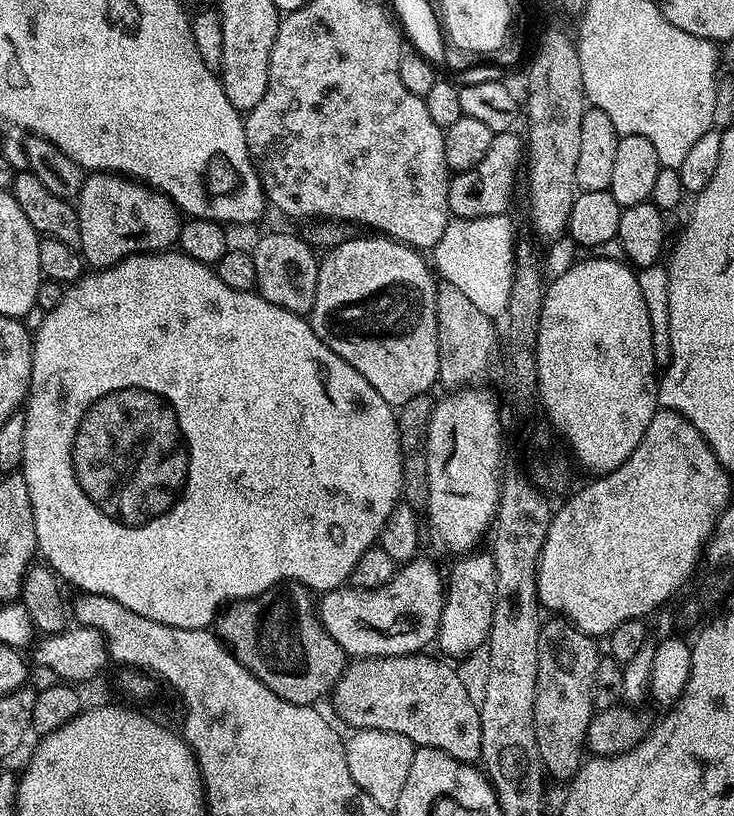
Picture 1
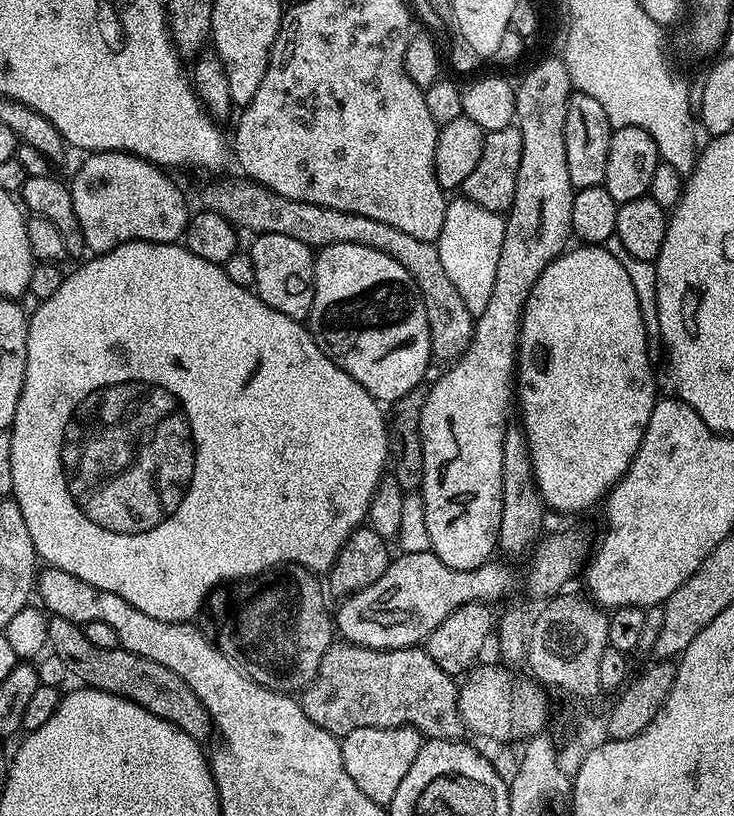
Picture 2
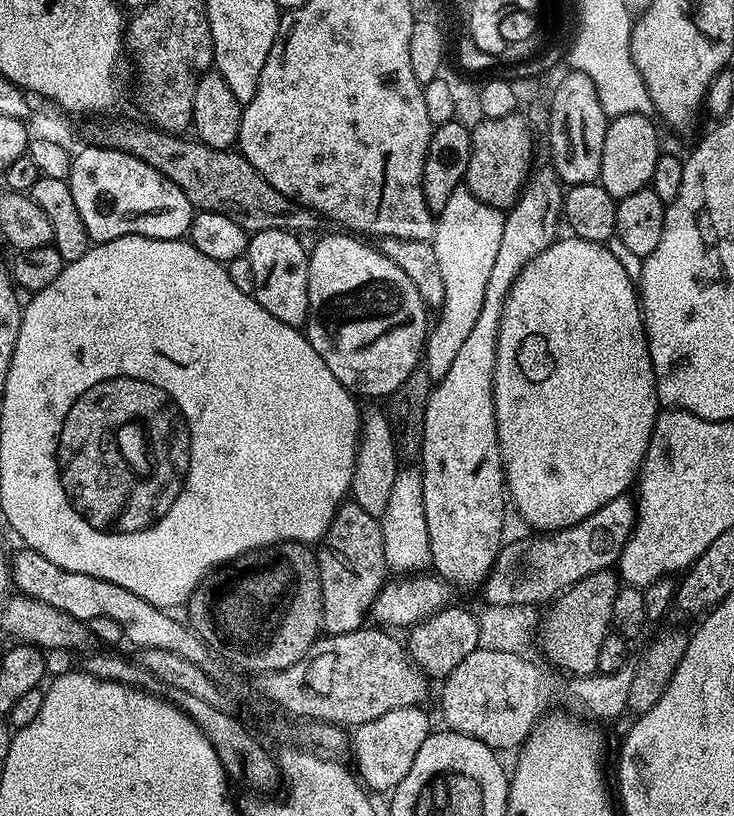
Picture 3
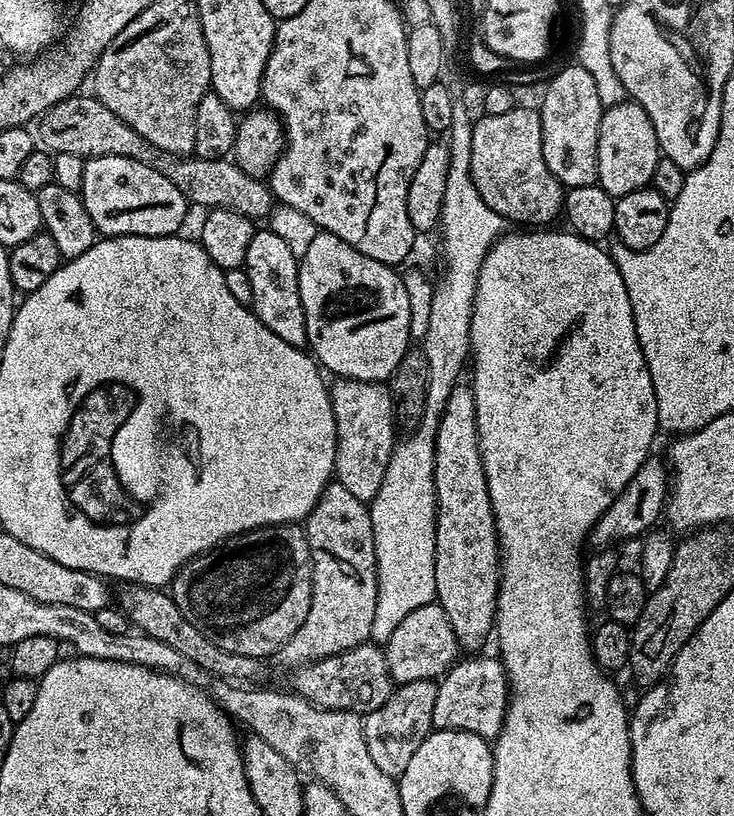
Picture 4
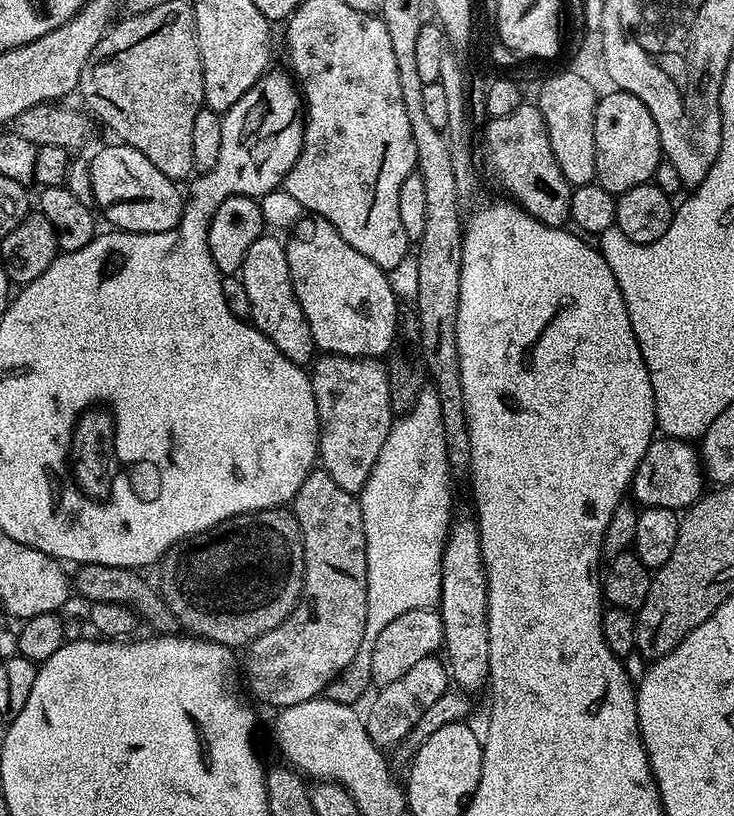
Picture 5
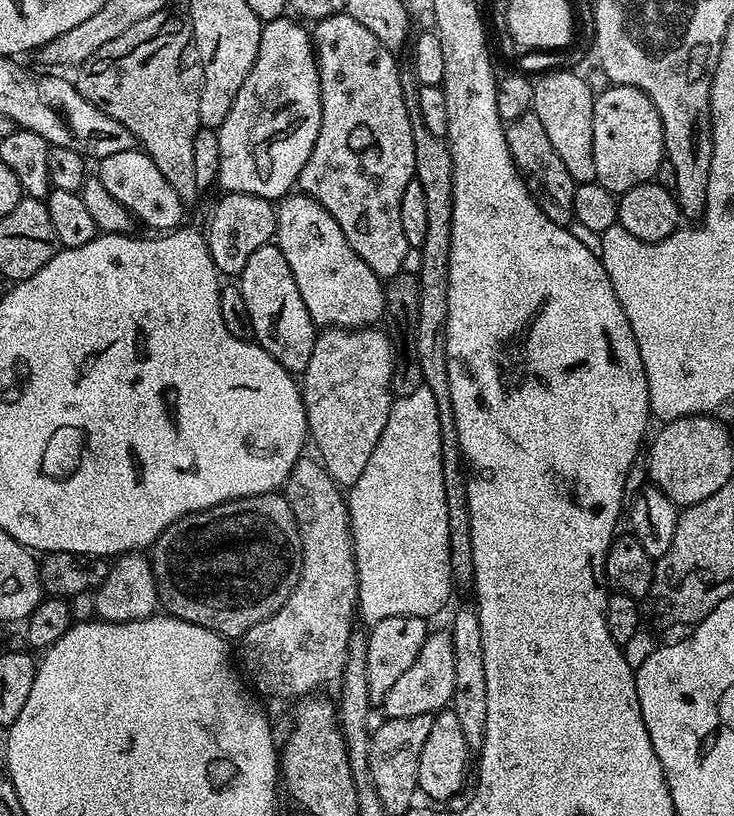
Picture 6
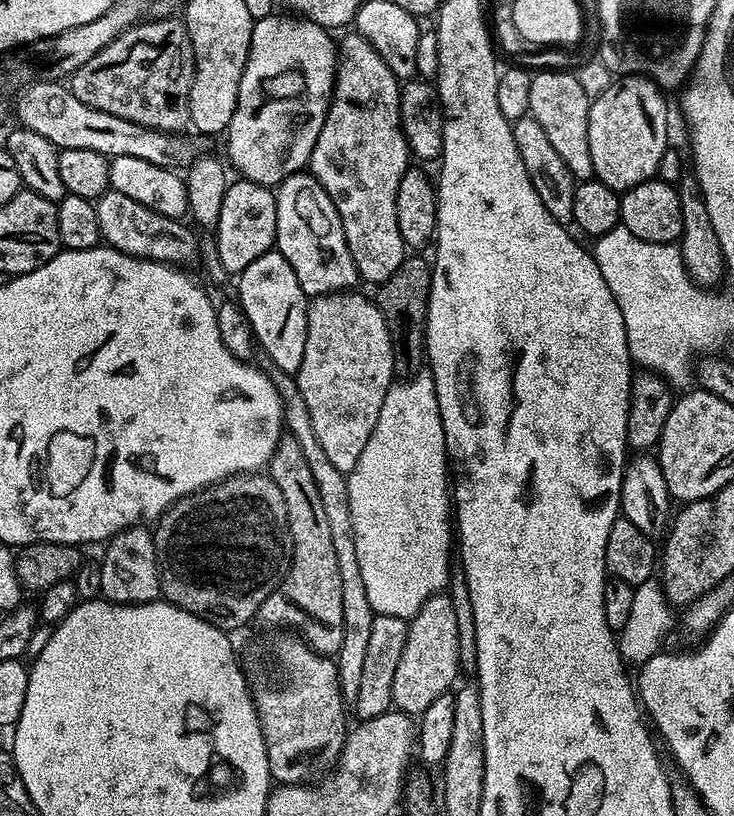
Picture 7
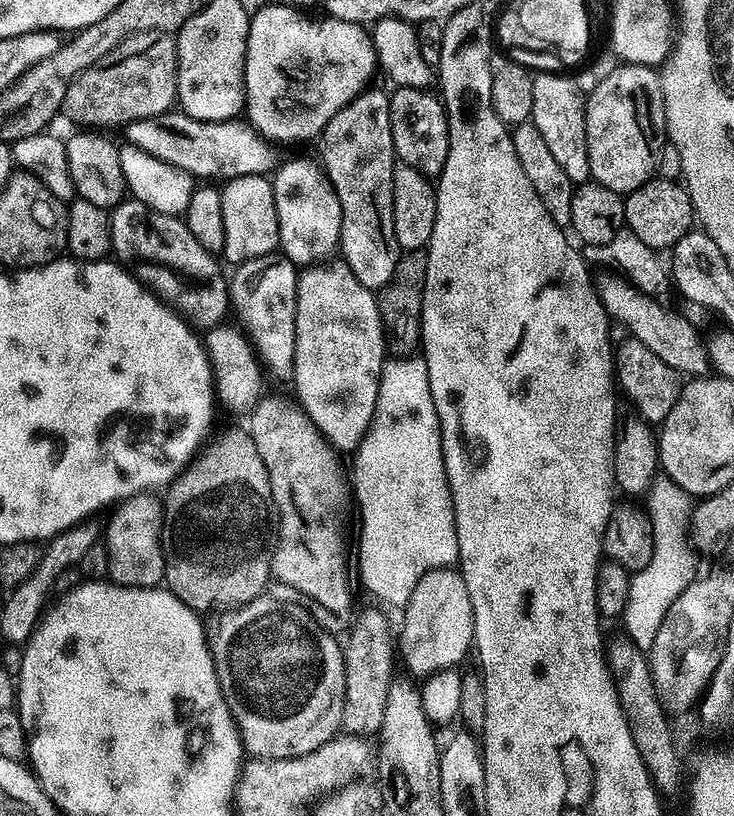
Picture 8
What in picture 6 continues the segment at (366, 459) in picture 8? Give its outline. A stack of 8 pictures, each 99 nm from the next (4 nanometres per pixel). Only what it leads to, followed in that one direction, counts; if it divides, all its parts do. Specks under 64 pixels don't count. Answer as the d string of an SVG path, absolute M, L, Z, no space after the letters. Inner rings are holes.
M428 387L393 399L386 430L366 462L366 470L347 489L348 517L352 523L352 545L356 555L358 616L368 626L395 616L433 618L448 604L454 591L450 568L450 527L442 474L442 438L438 407Z

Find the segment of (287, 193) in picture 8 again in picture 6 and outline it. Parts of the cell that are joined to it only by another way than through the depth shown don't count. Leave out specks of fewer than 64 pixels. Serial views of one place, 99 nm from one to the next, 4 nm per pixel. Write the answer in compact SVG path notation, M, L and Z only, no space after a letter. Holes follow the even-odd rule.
M289 194L279 201L274 243L282 250L286 262L290 262L290 274L294 282L298 282L298 294L302 294L302 302L306 302L310 318L321 329L370 328L385 319L381 277L376 276L374 270L370 270L370 266L358 258L358 254L354 254L350 242L346 242L346 234L342 234L342 226L338 226L336 219L317 200L303 194Z

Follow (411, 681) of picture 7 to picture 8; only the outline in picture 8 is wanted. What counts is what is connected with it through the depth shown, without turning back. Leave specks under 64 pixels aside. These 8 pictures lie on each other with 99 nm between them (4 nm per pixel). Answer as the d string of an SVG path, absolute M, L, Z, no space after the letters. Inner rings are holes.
M455 567L435 568L426 574L414 586L414 594L410 594L407 604L402 609L404 625L398 628L398 652L404 655L404 664L413 672L413 677L427 678L435 672L447 668L456 668L470 652L474 644L474 614L470 606L470 594L466 590L466 582Z

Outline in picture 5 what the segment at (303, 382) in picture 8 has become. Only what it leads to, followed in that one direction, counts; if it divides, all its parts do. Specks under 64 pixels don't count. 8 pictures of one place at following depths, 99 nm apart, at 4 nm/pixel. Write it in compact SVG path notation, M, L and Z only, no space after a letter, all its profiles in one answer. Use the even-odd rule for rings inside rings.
M331 354L319 358L321 360L317 359L310 368L320 419L318 460L337 486L358 494L366 486L366 478L370 478L370 470L374 470L374 462L378 462L378 450L382 450L382 442L386 442L386 434L392 429L394 413L390 406L388 369L376 358Z

